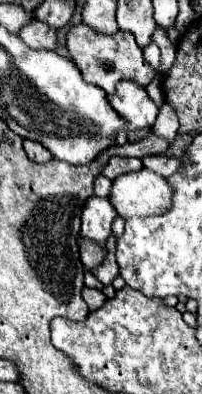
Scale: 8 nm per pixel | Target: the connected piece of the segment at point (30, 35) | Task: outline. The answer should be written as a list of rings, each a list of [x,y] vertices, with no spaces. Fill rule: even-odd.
[[[34,19],[26,27],[22,27],[22,31],[18,35],[32,49],[56,49],[58,47],[56,33],[58,31],[54,31],[54,27],[46,27],[46,23]]]

